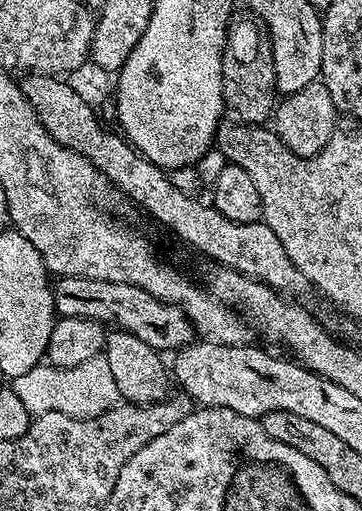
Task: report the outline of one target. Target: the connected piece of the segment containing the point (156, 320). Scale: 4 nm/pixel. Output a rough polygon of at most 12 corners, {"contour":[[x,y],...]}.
{"contour":[[61,277],[61,318],[88,317],[159,353],[195,342],[190,318],[134,285]]}

